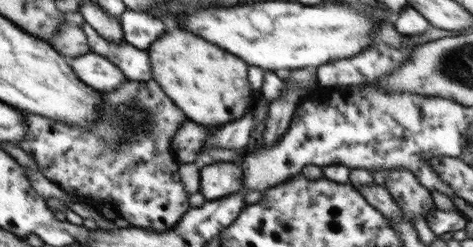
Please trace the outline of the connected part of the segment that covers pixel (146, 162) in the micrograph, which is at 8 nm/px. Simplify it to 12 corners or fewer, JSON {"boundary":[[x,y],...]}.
{"boundary":[[156,81],[101,92],[99,120],[19,112],[19,146],[64,192],[130,227],[191,209]]}

